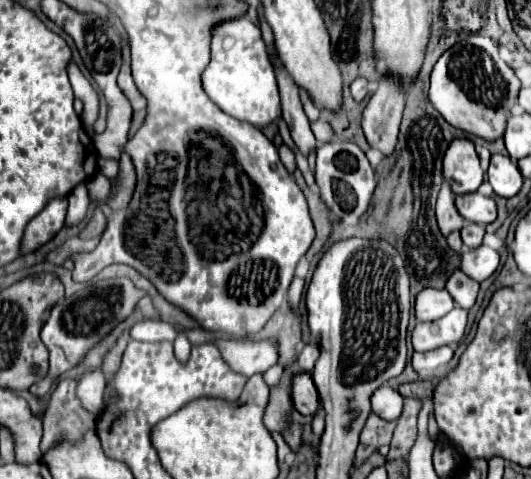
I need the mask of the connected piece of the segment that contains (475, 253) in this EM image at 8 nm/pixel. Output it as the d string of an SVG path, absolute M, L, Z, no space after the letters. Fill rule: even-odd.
M480 245L476 249L470 249L468 253L462 253L460 269L468 277L472 277L478 283L482 283L484 279L488 279L498 269L498 263L500 263L498 251L490 249L488 245Z

